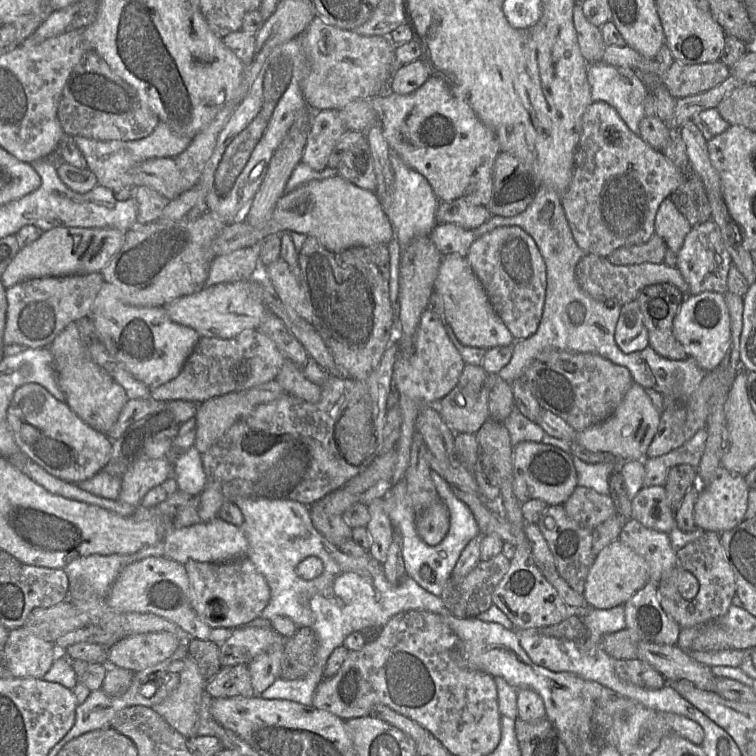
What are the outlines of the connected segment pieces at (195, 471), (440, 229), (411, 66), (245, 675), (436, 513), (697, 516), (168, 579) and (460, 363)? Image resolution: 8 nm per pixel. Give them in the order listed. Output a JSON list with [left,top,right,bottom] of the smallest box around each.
[[171,445,206,497],[430,224,477,257],[390,59,431,95],[204,664,254,698],[416,499,449,546],[693,466,749,534],[107,556,211,640],[387,309,465,409]]

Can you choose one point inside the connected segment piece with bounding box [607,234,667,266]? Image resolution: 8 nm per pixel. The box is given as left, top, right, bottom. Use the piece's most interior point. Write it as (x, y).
(653, 251)

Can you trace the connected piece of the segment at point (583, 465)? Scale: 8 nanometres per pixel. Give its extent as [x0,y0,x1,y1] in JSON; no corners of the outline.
[572,457,619,495]

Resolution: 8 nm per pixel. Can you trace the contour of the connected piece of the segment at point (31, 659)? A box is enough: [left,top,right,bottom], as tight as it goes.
[2,627,58,679]

